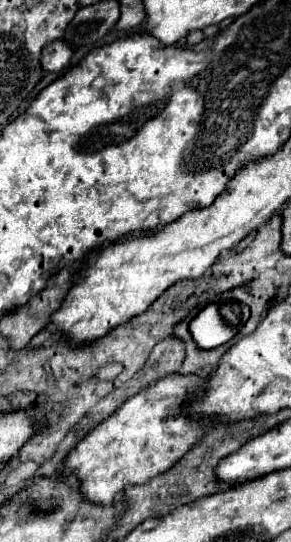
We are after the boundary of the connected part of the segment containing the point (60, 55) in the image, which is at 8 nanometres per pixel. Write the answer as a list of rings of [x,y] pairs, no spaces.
[[[57,39],[53,43],[49,43],[45,49],[43,49],[43,55],[41,55],[41,67],[45,71],[61,71],[63,67],[69,65],[73,57],[73,49],[69,49],[69,45],[65,45],[65,41]]]

